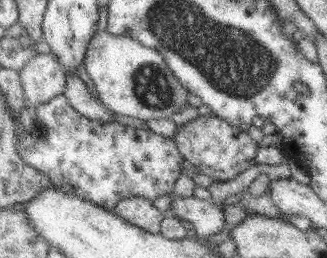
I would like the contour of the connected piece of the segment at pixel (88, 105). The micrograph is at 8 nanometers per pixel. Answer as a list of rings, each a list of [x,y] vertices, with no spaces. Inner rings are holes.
[[[77,74],[65,76],[63,95],[66,97],[68,106],[84,118],[100,122],[114,121],[111,111],[88,92],[88,86],[80,80]]]

